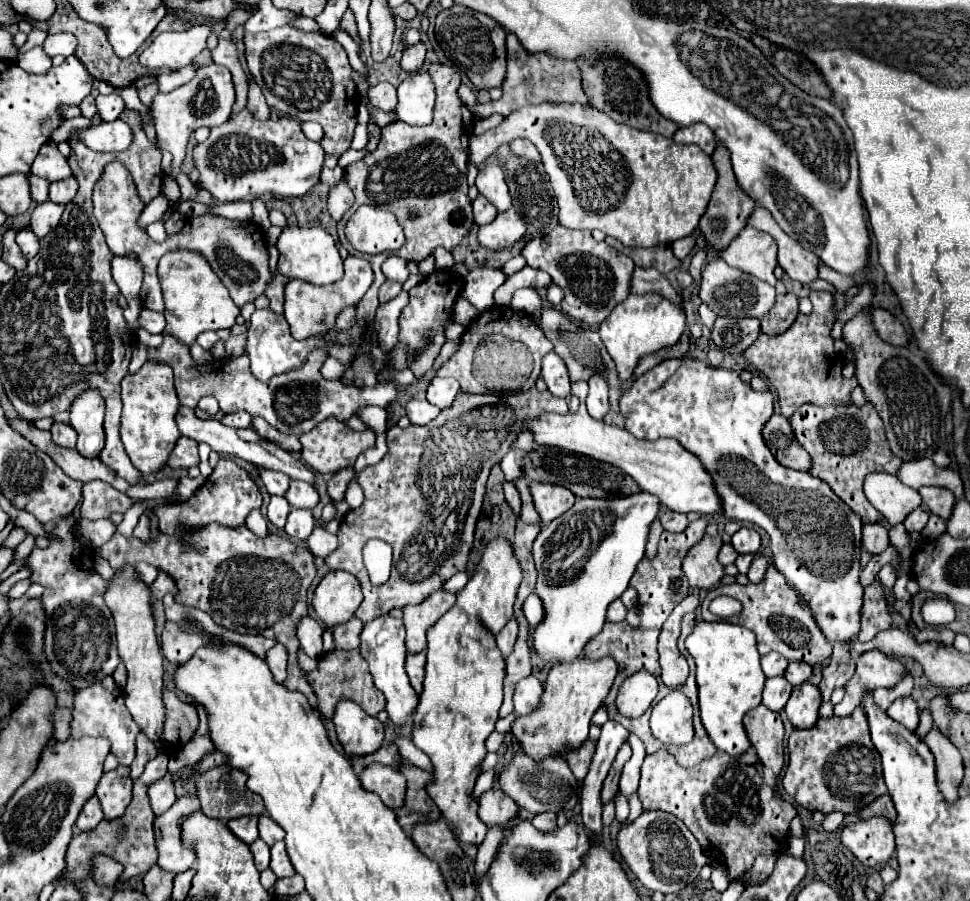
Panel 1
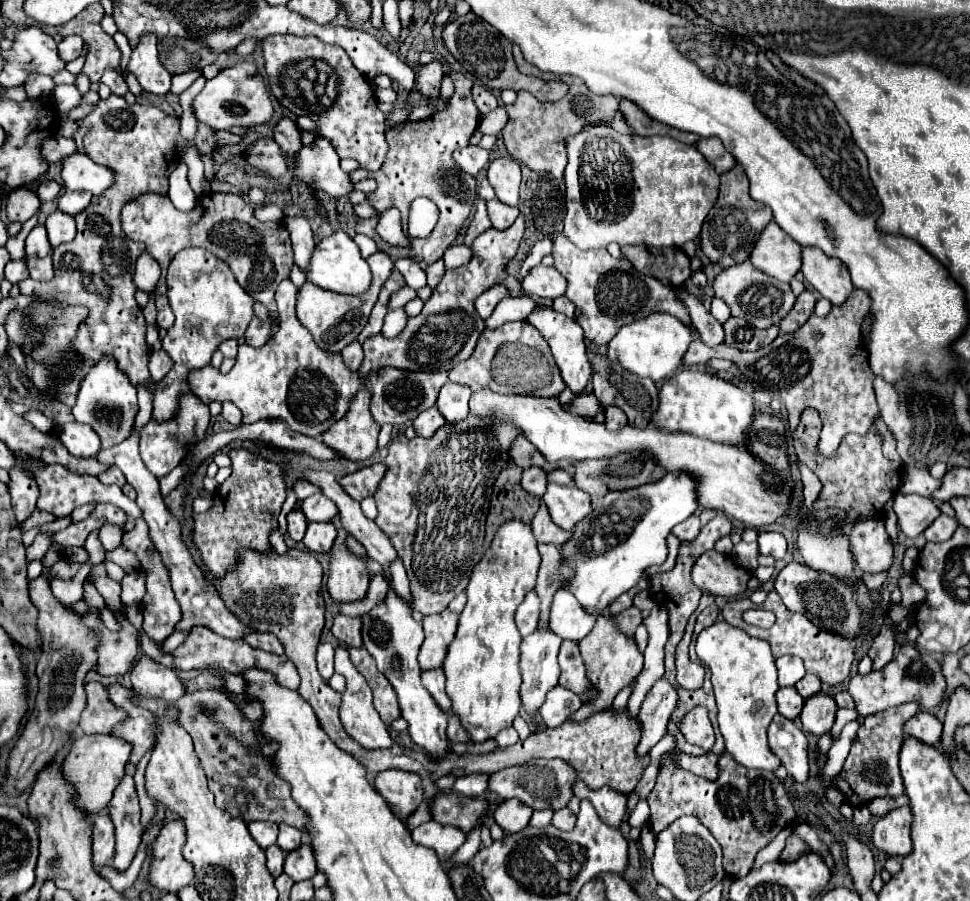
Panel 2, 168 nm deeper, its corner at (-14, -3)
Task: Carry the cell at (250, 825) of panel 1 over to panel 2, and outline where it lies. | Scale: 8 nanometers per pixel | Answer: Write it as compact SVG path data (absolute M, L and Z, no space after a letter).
M254 821L254 823L248 823L248 829L250 829L252 839L258 845L260 843L266 843L266 845L260 845L262 849L266 849L266 847L270 847L270 845L276 843L276 837L278 837L278 825L276 823L270 823L270 821Z

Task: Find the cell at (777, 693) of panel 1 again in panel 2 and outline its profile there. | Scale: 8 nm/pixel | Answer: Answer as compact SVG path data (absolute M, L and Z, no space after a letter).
M794 687L778 689L776 701L778 701L778 713L784 715L786 719L796 719L804 705L804 699L794 691Z

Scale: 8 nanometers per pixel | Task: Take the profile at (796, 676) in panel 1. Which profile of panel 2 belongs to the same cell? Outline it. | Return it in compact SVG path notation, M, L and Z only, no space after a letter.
M806 675L804 679L800 679L796 685L796 691L798 691L798 695L800 697L804 697L804 699L808 699L808 697L812 697L812 695L816 695L818 691L820 691L820 679L816 677L816 675Z

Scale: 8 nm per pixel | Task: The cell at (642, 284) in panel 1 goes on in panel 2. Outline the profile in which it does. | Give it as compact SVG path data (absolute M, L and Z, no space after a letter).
M682 291L678 293L678 297L688 305L692 323L694 323L694 327L698 329L702 343L708 345L708 347L716 347L716 345L724 343L724 329L722 329L722 323L720 323L718 319L714 319L712 313L708 313L708 311L704 309L702 301L696 299L694 295L682 293Z

